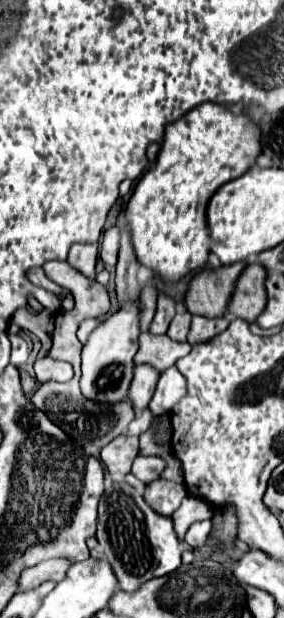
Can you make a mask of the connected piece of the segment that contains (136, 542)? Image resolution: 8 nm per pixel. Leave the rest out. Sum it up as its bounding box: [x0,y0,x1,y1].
[96,483,182,591]

